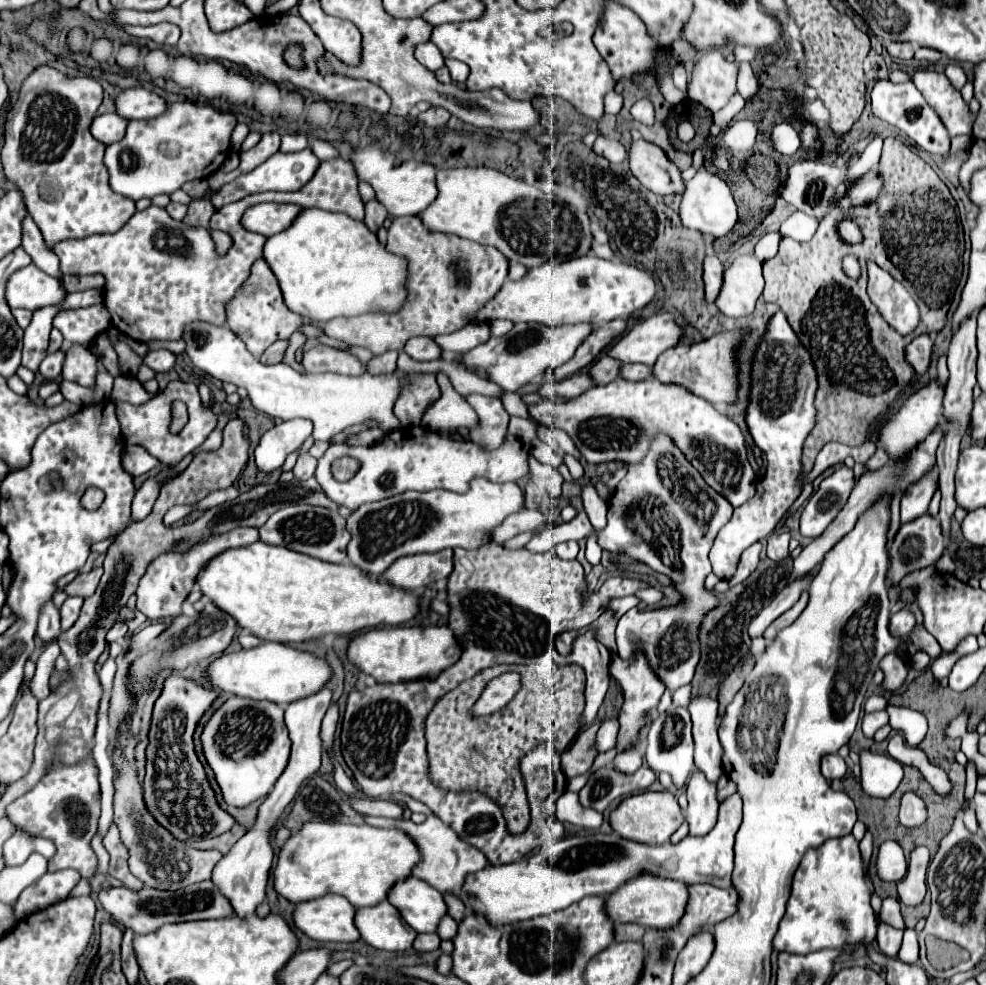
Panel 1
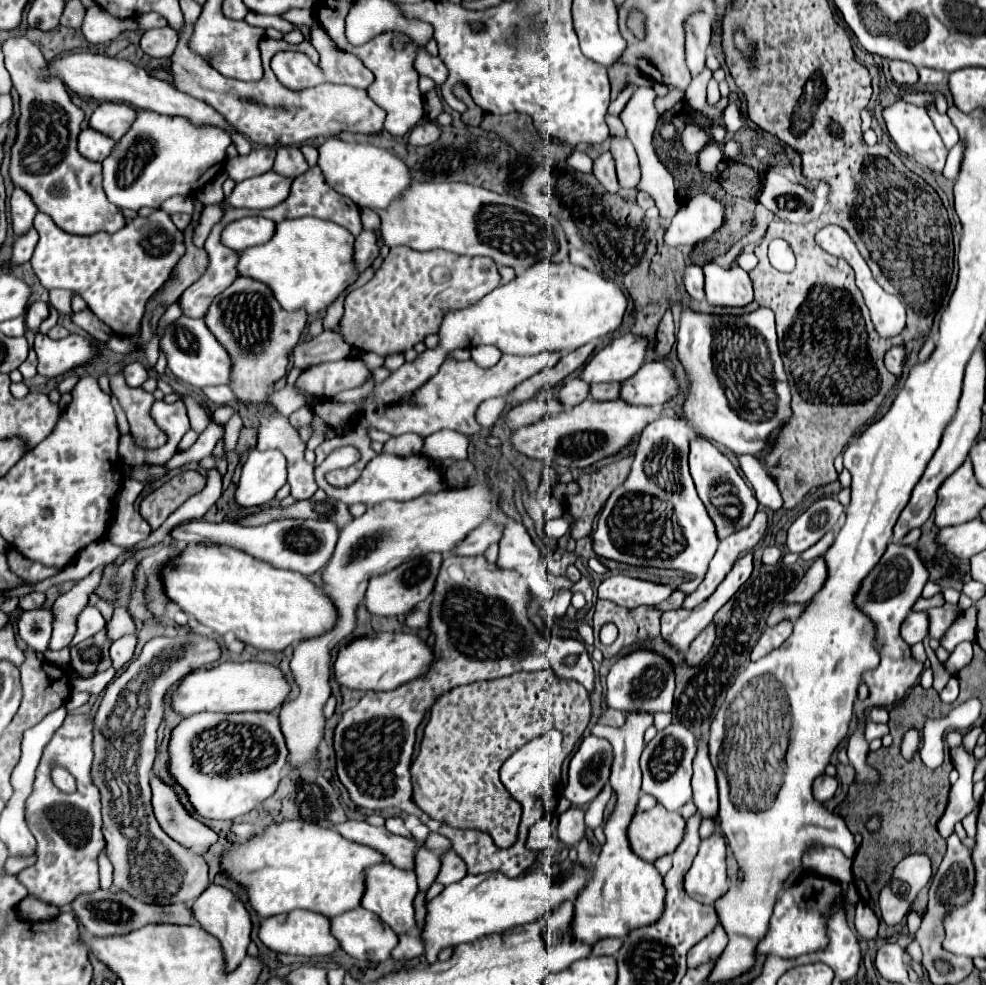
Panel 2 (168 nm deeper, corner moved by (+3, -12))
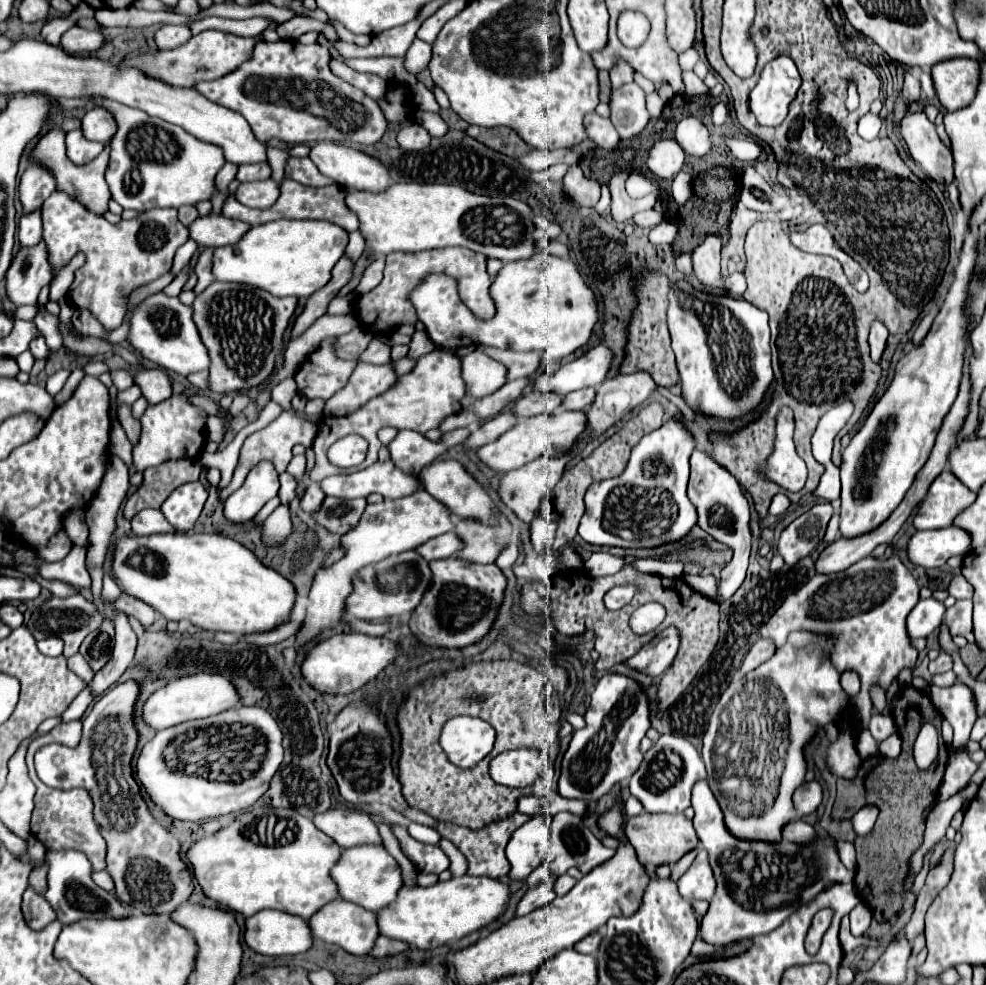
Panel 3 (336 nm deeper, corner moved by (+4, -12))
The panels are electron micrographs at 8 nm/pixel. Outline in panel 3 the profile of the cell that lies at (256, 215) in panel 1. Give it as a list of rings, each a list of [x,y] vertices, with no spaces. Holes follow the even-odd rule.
[[[211,213],[205,217],[197,217],[187,229],[189,237],[195,239],[197,245],[223,247],[223,245],[233,245],[233,241],[239,241],[249,227],[251,225],[243,221]]]

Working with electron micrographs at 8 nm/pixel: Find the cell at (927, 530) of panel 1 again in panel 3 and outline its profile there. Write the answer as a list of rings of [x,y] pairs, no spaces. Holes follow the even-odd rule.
[[[865,557],[845,571],[829,575],[817,573],[783,601],[773,617],[761,627],[761,637],[771,639],[775,649],[779,649],[791,631],[825,635],[831,643],[831,665],[837,671],[857,671],[861,677],[861,693],[851,699],[849,713],[855,713],[859,719],[859,729],[867,729],[873,713],[869,687],[873,683],[889,687],[903,667],[915,667],[917,649],[911,645],[905,619],[917,601],[919,585],[899,557]]]

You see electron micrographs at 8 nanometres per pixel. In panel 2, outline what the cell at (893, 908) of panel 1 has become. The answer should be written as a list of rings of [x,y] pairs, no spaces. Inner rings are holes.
[[[858,903],[856,905],[856,929],[864,939],[874,939],[878,935],[878,927],[880,927],[880,919],[878,915],[866,905],[866,903]]]

